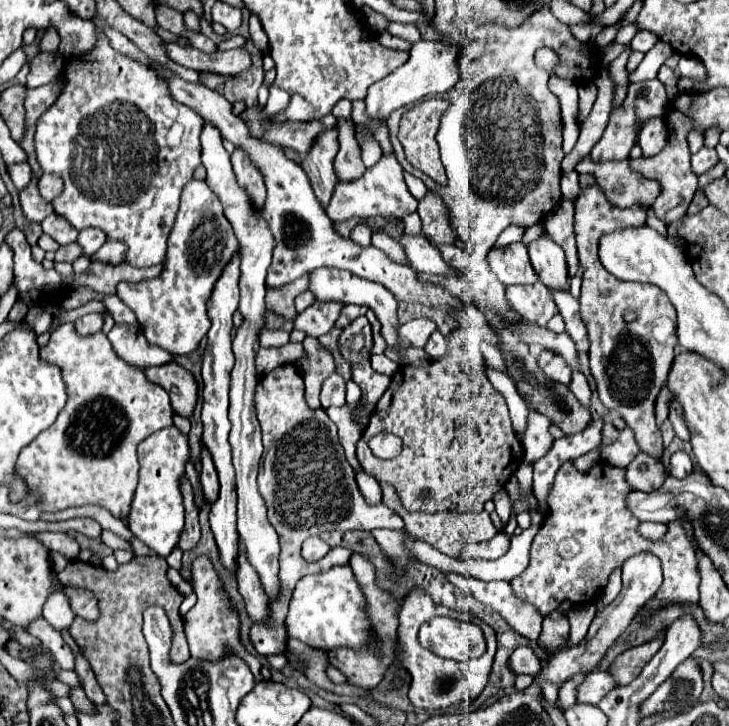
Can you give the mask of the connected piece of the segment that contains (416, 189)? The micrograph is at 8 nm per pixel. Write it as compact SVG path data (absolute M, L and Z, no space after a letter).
M406 173L406 185L408 185L410 193L412 193L416 199L422 199L422 197L426 195L426 185L424 185L418 177L414 177L414 175L410 175L410 173Z

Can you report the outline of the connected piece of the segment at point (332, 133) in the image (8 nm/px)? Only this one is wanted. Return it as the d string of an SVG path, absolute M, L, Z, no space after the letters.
M336 127L324 129L316 135L310 151L302 157L302 169L306 171L314 195L320 199L320 203L326 207L326 201L330 201L330 193L334 189L334 185L338 183L338 179L334 177L332 171L332 159L334 153L338 151L338 131Z

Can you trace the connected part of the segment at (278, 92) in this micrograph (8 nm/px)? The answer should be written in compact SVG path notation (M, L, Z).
M270 87L270 97L268 97L268 103L266 103L266 107L264 107L264 113L268 113L268 115L274 115L274 113L280 113L280 111L284 111L286 107L288 107L288 103L290 103L290 95L286 93L286 91L282 91L282 89L278 89L278 87Z

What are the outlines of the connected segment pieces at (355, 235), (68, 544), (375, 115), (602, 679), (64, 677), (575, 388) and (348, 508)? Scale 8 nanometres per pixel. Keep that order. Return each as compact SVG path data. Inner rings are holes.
M358 223L358 225L356 225L356 229L352 229L350 239L352 239L352 241L356 241L358 245L370 245L370 235L372 235L370 227L368 227L366 223Z
M44 531L44 533L32 533L30 537L34 537L40 543L44 543L50 551L60 551L68 559L76 559L78 557L80 545L70 533L48 533L48 531Z
M420 41L418 45L414 45L410 49L410 59L402 67L398 67L388 77L380 79L368 89L368 95L364 99L366 115L384 125L392 111L416 103L424 97L444 95L458 81L458 65L456 65L458 53L460 47L446 47L438 41Z
M592 671L576 689L577 702L596 706L608 694L608 691L614 689L614 687L616 685L614 685L610 673L606 673L606 671Z
M57 668L56 675L58 680L68 684L70 687L81 687L81 684L75 671L68 671Z
M578 371L578 373L572 373L572 383L570 383L570 391L576 395L576 399L584 405L584 407L590 407L590 399L592 399L592 391L590 391L590 385L586 381L586 377Z
M282 365L276 367L272 373L264 375L258 381L256 393L254 393L254 401L256 401L256 417L260 421L262 427L262 443L264 443L264 455L262 455L262 467L260 467L260 475L258 475L258 491L262 495L262 499L266 501L266 509L268 509L268 521L272 523L272 527L276 529L278 537L280 537L280 581L282 581L282 601L270 603L272 607L272 619L276 629L268 631L266 625L254 625L250 629L250 643L252 647L260 653L260 655L268 655L268 653L280 653L282 651L282 641L288 639L286 631L282 629L284 625L284 615L286 615L286 607L288 607L288 599L290 593L296 585L298 579L302 579L304 575L310 573L322 573L328 571L334 566L346 565L350 559L350 551L342 549L342 547L334 547L330 549L330 553L320 559L318 562L307 562L301 556L301 546L304 539L308 539L310 535L320 535L324 531L352 531L352 529L362 529L362 531L372 531L376 527L382 529L394 529L400 531L404 529L404 521L386 505L378 505L378 507L370 507L358 485L354 479L354 471L348 465L346 457L344 457L344 449L338 443L338 435L336 435L336 425L326 417L324 409L310 409L306 405L304 399L304 381L298 375L294 365Z

